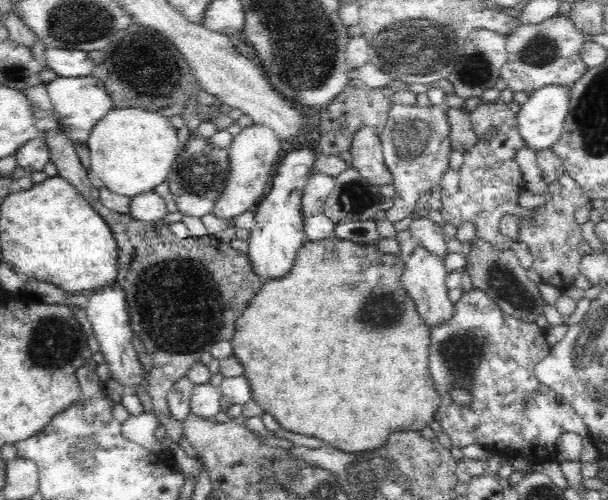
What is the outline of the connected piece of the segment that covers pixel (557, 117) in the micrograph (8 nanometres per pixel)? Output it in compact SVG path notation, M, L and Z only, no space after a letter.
M545 86L532 92L527 102L517 109L517 124L521 137L527 143L529 150L540 153L553 147L560 140L564 130L565 118L569 112L569 94L572 86Z

